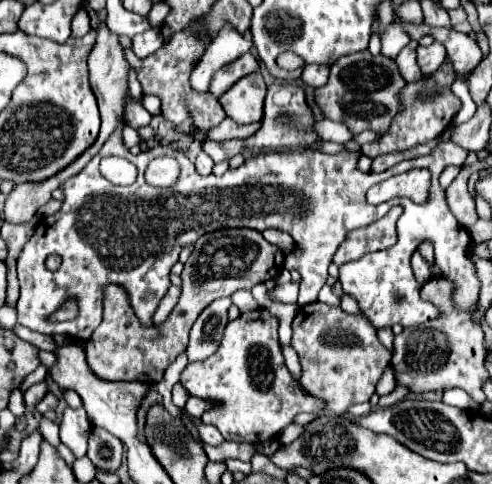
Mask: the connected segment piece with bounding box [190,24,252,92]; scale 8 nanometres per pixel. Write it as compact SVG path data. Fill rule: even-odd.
M230 24L222 26L218 36L212 40L212 44L206 48L202 60L196 64L196 68L190 74L190 86L196 92L206 92L210 78L216 70L220 70L224 64L232 62L240 54L244 54L244 46L250 46L250 40L244 40L244 36Z

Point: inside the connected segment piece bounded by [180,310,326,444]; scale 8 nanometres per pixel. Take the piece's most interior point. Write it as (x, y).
(254, 397)

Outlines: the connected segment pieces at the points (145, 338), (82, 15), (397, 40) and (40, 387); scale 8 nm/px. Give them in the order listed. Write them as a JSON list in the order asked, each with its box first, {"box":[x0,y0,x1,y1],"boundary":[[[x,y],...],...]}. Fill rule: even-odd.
[{"box":[86,228,282,382],"boundary":[[[222,228],[204,234],[182,270],[182,296],[168,322],[144,330],[128,306],[120,286],[104,286],[104,320],[86,344],[86,362],[102,380],[158,382],[174,358],[186,350],[188,334],[198,314],[216,298],[230,296],[240,288],[252,288],[266,280],[276,280],[282,272],[282,252],[252,228]]]},{"box":[72,10,90,36],"boundary":[[[78,10],[72,18],[72,36],[84,36],[90,30],[90,20],[86,10]]]},{"box":[380,22,410,58],"boundary":[[[392,22],[386,26],[386,30],[380,34],[380,40],[382,40],[382,56],[386,58],[396,58],[400,54],[400,50],[410,42],[410,36],[408,32],[402,28],[400,22]]]},{"box":[24,382,48,408],"boundary":[[[46,382],[34,384],[34,386],[30,386],[30,388],[24,392],[24,400],[26,400],[26,404],[32,408],[32,406],[36,406],[36,402],[40,402],[40,400],[46,396],[46,392],[48,392]]]}]

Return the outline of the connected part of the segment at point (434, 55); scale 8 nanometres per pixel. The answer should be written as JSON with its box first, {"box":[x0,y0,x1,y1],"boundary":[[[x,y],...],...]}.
{"box":[418,42,446,74],"boundary":[[[434,42],[432,46],[418,46],[418,66],[424,74],[430,74],[440,68],[440,64],[446,58],[446,48],[440,42]]]}

